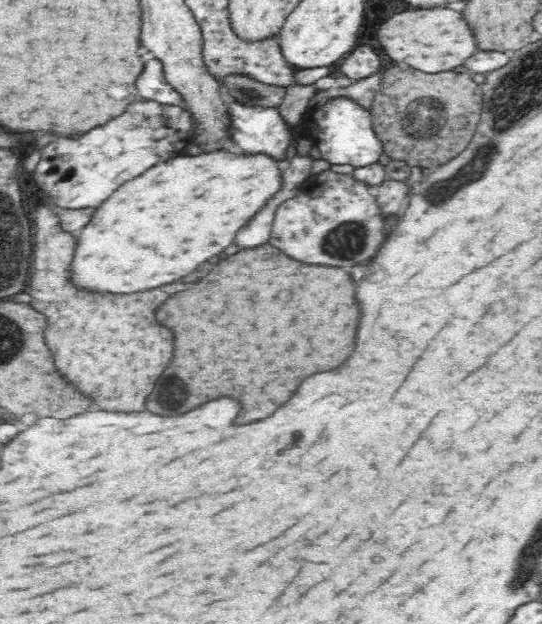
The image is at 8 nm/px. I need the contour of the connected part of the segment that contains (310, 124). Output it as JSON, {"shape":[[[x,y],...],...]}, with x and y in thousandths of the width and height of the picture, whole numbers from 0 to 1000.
{"shape":[[[613,157],[594,173],[568,178],[557,186],[557,208],[579,226],[594,255],[611,263],[649,263],[653,269],[697,258],[708,245],[705,226],[692,213],[685,181],[642,157]]]}

